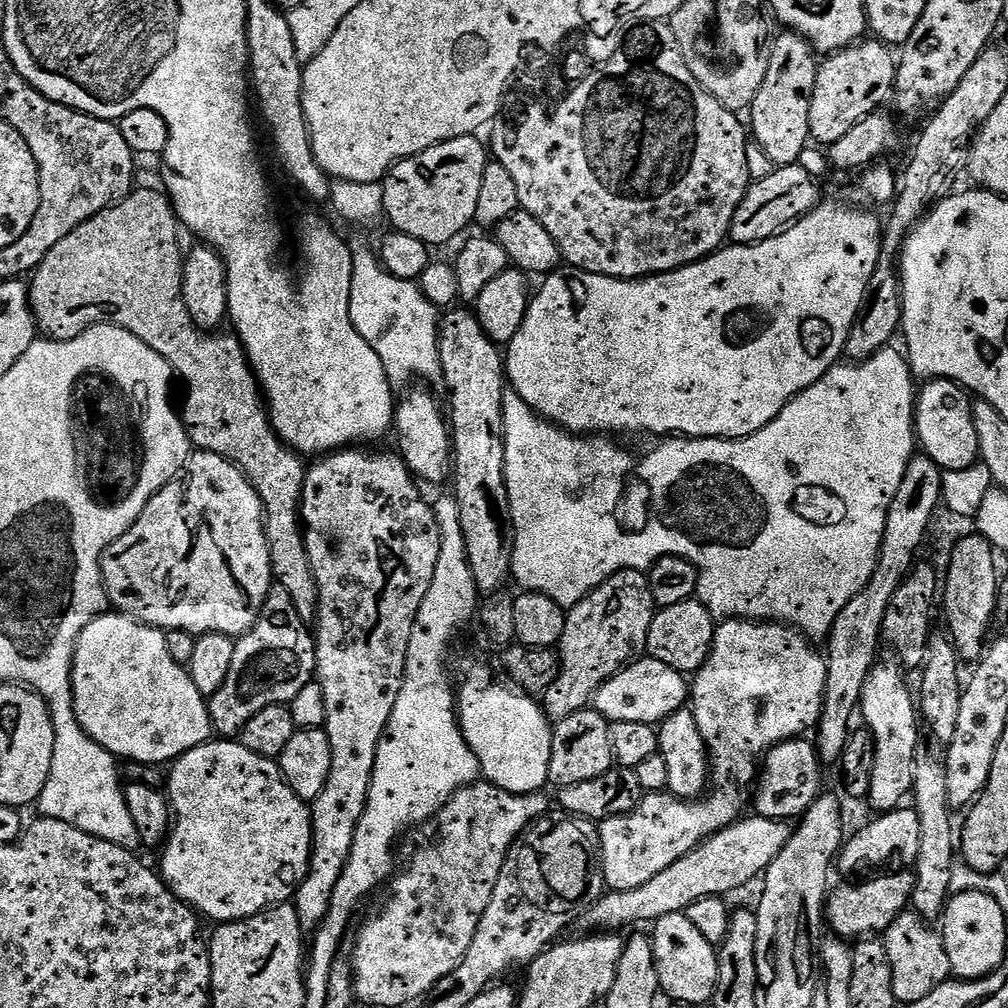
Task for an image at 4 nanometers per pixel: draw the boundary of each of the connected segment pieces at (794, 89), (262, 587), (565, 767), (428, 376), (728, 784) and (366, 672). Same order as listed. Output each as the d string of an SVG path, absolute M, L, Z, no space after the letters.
M791 30L781 33L777 40L775 37L771 41L766 82L762 82L762 90L758 90L750 109L751 139L776 166L799 164L801 154L809 147L812 134L810 102L814 98L814 82L818 67L817 53L803 36Z
M193 451L189 455L188 463L184 465L184 471L172 483L167 484L161 492L154 494L154 498L144 507L142 514L134 522L134 526L130 526L130 530L126 534L122 534L122 538L115 540L104 551L104 559L100 561L100 573L104 575L104 588L108 591L109 605L115 611L129 616L131 620L138 621L139 624L148 624L150 627L161 629L165 633L189 632L197 638L210 634L220 634L233 638L245 636L256 624L262 606L266 602L274 583L268 535L264 533L262 502L258 498L252 483L244 477L244 473L236 465L213 452Z
M591 707L570 714L570 718L565 720L555 721L548 771L549 785L556 784L557 789L578 786L578 782L590 782L590 778L602 778L602 774L606 774L613 768L609 723L604 715Z
M356 248L352 253L352 285L350 286L350 318L370 342L374 354L382 358L388 380L393 389L421 376L424 380L441 379L440 334L438 310L422 294L419 283L394 278L378 263L375 251Z
M726 620L717 623L716 637L708 661L697 670L690 684L690 707L698 730L708 744L711 775L736 776L737 785L732 780L724 780L717 788L715 785L699 800L691 802L678 800L667 791L650 792L641 800L636 811L599 821L600 864L604 867L605 885L611 891L634 890L650 882L654 874L662 874L666 866L674 866L678 858L690 854L690 850L694 850L715 832L721 832L726 826L736 823L745 811L744 796L740 793L740 788L753 781L761 757L768 749L778 746L784 740L803 737L807 728L808 731L815 729L824 705L828 661L821 653L819 656L811 646L813 647L809 637L803 632L779 622Z
M341 450L317 459L313 463L316 465L304 473L304 496L300 500L304 545L318 586L314 621L315 679L326 702L323 730L330 738L330 778L326 778L322 794L310 804L312 857L306 878L294 897L294 907L304 930L319 928L326 918L334 886L338 886L338 878L350 858L354 830L358 830L370 794L378 742L402 690L411 628L438 565L440 536L433 505L424 501L421 485L395 451L372 451L376 450Z

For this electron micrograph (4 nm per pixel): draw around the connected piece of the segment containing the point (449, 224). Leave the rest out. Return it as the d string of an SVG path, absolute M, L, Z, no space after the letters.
M475 135L435 144L405 160L399 160L384 177L383 215L402 236L418 238L424 244L448 244L476 219L482 174L490 163L490 152Z

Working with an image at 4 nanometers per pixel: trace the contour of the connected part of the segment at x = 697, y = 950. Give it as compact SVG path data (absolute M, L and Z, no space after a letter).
M682 912L666 914L660 920L655 921L653 932L650 932L654 958L656 959L656 969L660 979L661 993L672 1000L677 1000L680 1004L705 1004L712 999L716 983L718 982L718 958L716 957L717 945L706 942L702 934L690 923L690 918L686 918Z

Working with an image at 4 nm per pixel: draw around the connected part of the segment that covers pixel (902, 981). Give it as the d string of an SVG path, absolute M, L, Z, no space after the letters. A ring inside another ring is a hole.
M905 910L882 934L886 954L890 954L890 974L894 982L894 998L897 1005L907 1006L910 1002L926 998L930 990L945 984L952 976L950 958L946 958L943 935L932 928L935 927L917 912Z

